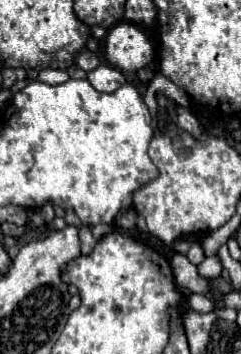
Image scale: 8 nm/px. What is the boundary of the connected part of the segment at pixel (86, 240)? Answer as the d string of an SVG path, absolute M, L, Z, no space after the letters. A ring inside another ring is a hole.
M81 227L79 237L81 237L81 253L83 253L83 255L91 253L93 247L95 247L95 243L97 243L97 239L91 235L91 231L89 231L87 227Z

